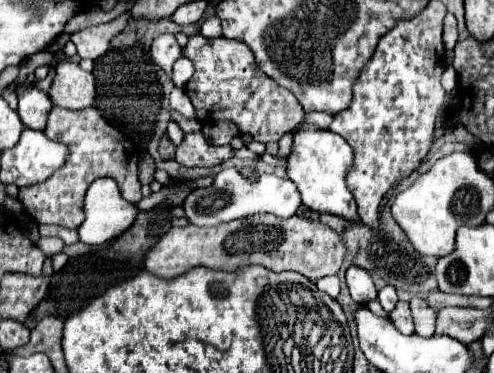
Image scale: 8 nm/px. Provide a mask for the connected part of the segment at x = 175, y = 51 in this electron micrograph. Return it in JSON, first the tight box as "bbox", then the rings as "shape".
{"bbox":[151,34,181,76],"shape":[[[173,34],[157,36],[151,44],[151,58],[155,64],[159,64],[171,76],[171,68],[173,68],[175,60],[181,58],[181,48],[179,48],[175,36]]]}

